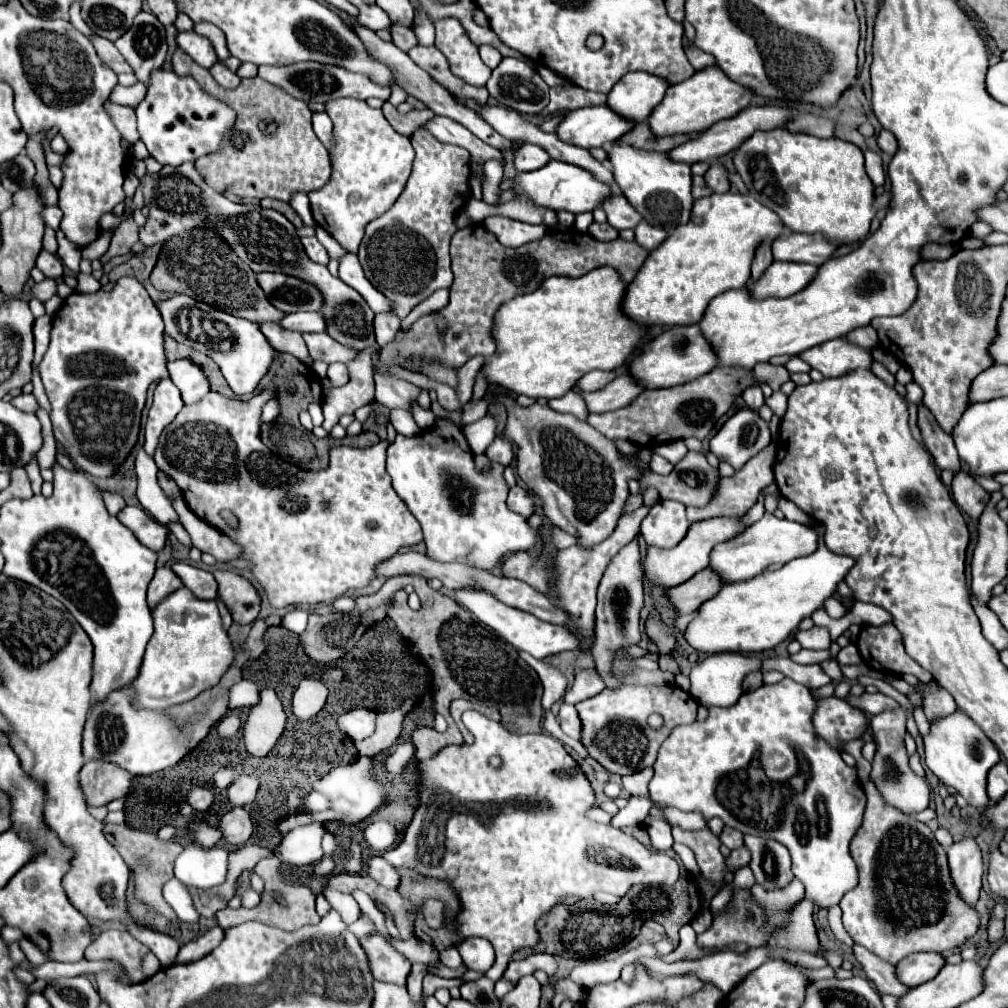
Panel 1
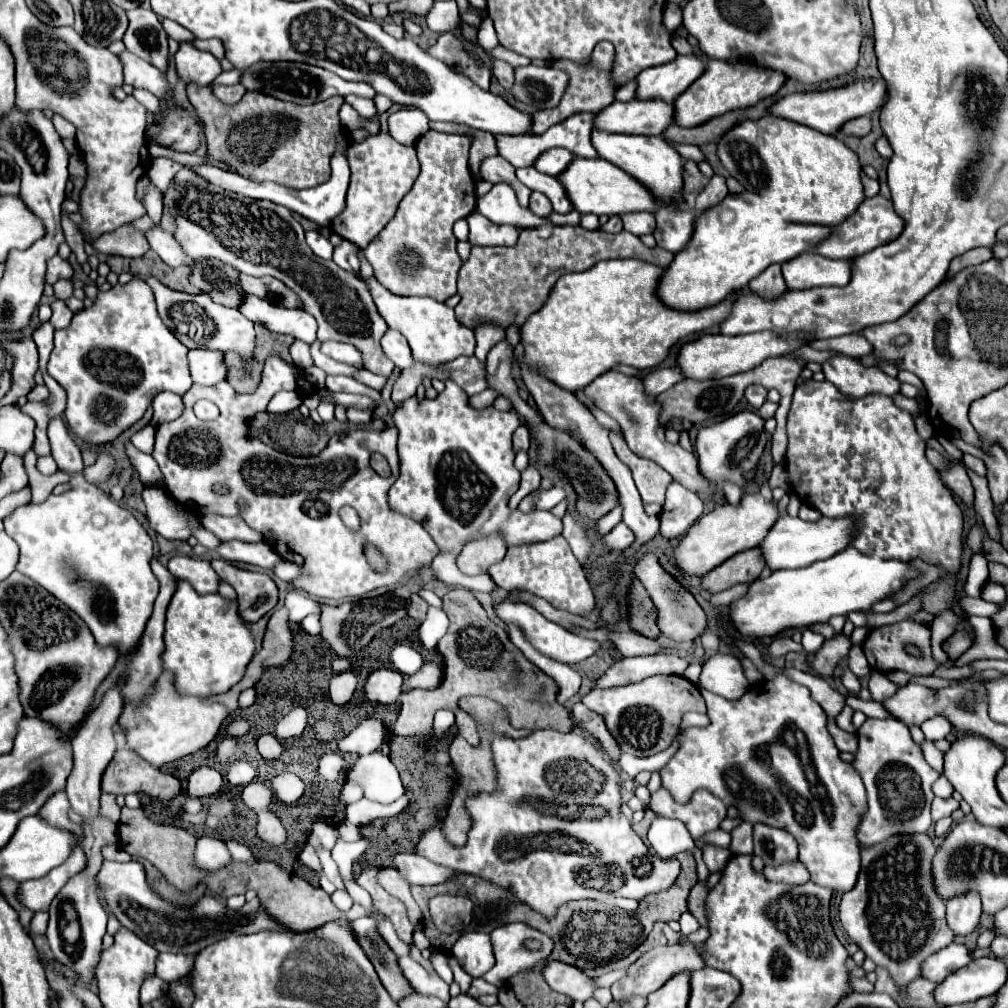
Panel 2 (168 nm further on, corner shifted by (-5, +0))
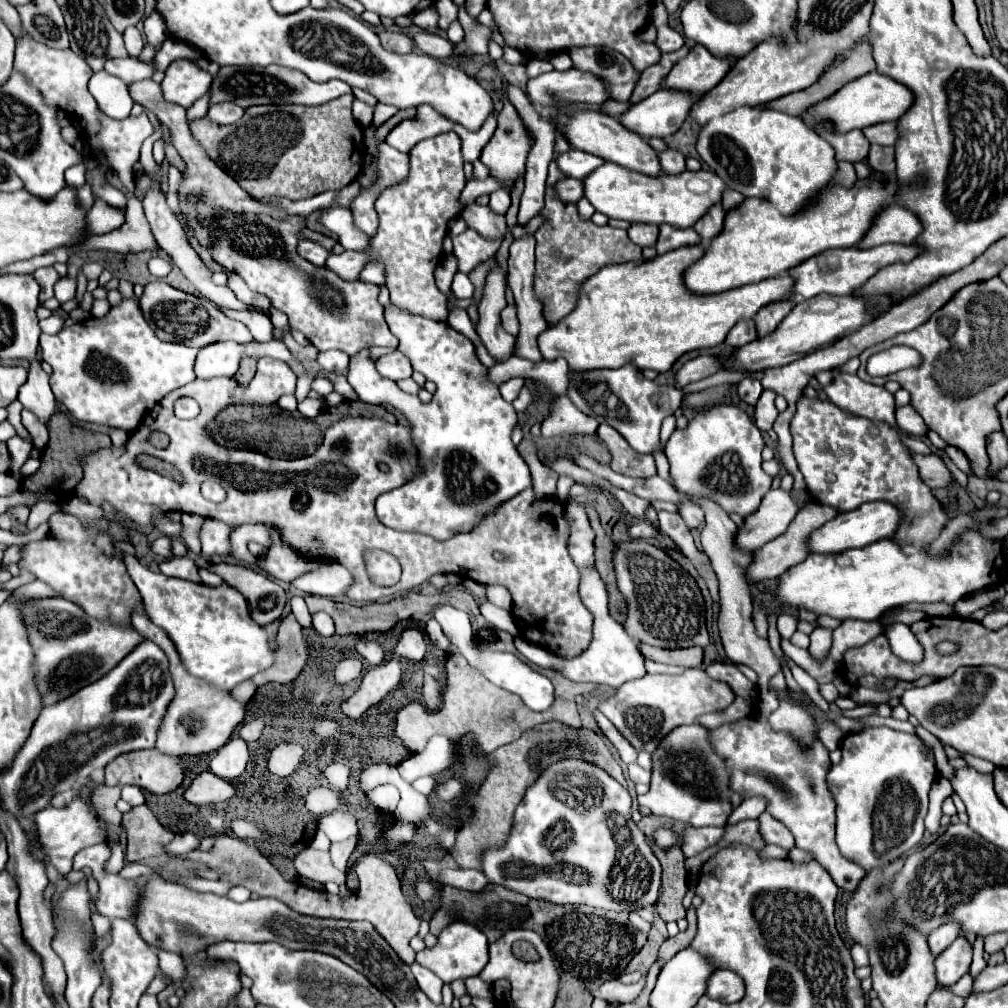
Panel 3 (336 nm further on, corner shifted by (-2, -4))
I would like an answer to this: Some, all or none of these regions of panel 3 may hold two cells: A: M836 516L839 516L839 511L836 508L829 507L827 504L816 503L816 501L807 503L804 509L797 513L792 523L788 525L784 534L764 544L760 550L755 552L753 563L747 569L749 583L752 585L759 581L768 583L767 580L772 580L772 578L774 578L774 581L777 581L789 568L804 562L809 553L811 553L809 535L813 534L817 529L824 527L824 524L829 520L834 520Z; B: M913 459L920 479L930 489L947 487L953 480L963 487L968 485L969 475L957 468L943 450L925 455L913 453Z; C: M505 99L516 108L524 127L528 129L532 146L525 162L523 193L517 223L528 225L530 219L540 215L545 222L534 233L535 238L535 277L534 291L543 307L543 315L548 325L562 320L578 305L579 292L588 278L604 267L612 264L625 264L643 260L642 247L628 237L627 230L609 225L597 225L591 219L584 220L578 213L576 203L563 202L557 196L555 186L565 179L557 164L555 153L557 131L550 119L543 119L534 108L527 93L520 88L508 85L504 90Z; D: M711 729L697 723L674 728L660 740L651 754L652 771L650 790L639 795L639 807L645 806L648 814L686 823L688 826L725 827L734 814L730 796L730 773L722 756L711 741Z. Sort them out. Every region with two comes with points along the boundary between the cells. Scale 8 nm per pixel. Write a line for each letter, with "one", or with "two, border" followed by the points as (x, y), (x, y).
A: one
B: two, border (936, 451), (936, 454), (954, 479)
C: two, border (556, 154), (548, 165), (543, 205), (538, 212), (539, 214)
D: one

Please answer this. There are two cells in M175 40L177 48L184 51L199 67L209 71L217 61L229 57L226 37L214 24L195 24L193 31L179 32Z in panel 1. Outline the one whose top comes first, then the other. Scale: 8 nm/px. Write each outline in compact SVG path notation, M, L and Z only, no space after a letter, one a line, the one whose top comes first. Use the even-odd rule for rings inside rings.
M198 23L195 24L193 32L210 40L212 48L216 51L216 57L219 61L224 61L229 57L229 51L227 51L226 46L226 37L220 28L217 28L214 24Z
M179 32L175 40L177 48L184 51L201 68L210 71L210 68L219 61L210 40L196 34L196 32Z

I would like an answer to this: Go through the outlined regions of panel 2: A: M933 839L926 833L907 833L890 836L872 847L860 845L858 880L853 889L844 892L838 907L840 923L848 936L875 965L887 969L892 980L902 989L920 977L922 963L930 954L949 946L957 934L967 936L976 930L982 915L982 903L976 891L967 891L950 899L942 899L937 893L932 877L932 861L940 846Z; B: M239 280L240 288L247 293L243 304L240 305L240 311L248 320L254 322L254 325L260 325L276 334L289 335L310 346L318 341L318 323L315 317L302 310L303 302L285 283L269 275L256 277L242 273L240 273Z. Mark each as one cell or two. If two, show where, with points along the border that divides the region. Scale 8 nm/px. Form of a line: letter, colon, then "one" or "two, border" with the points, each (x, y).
A: two, border (946, 899), (946, 923), (955, 935)
B: two, border (247, 294), (249, 292), (279, 306), (301, 309)

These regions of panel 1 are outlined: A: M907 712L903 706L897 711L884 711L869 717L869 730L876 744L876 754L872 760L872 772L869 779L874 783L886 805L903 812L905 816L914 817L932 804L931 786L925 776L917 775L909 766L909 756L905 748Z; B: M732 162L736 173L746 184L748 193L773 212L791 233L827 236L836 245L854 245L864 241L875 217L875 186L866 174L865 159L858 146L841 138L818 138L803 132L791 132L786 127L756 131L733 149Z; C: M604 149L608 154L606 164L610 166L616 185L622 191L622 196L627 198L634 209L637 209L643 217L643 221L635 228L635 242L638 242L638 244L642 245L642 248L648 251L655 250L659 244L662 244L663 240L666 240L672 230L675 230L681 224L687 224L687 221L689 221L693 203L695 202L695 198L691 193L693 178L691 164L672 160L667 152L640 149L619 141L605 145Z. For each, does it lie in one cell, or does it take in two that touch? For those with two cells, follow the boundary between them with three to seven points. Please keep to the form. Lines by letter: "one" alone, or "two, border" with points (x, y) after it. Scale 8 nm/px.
A: one
B: one
C: two, border (643, 221), (661, 227), (668, 233)

